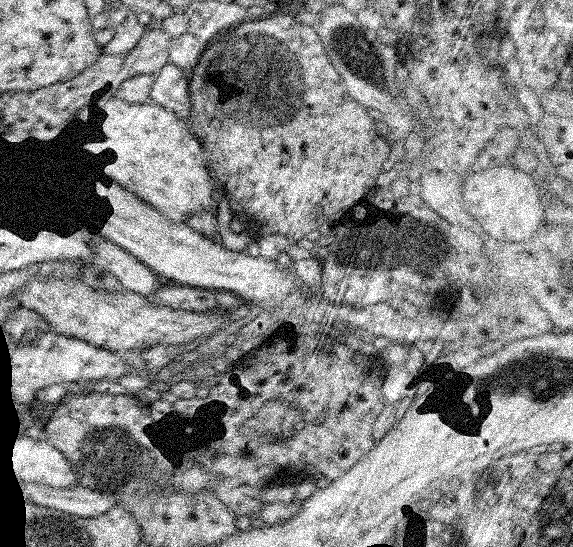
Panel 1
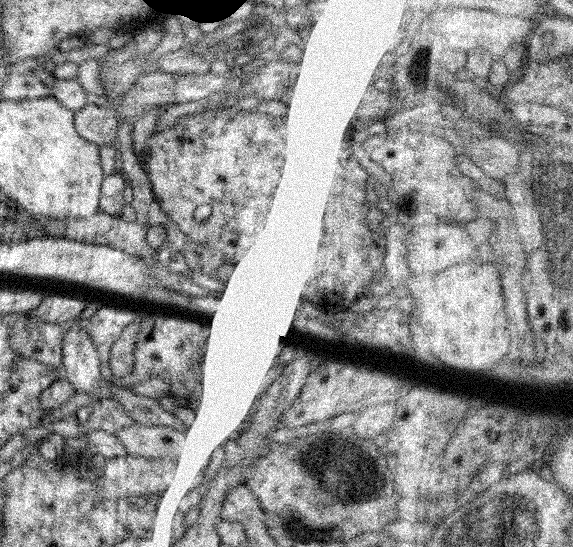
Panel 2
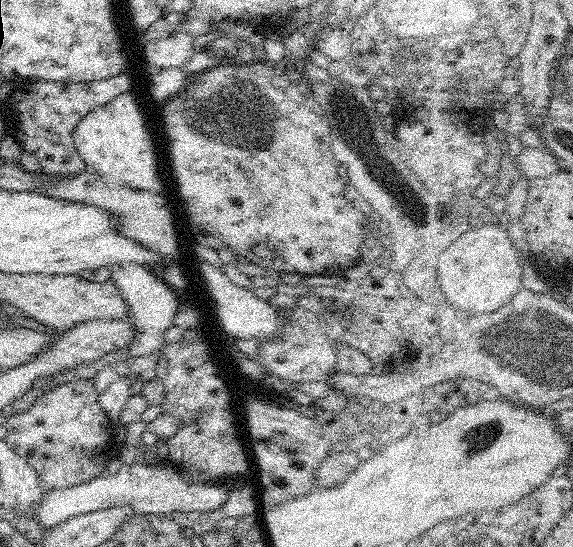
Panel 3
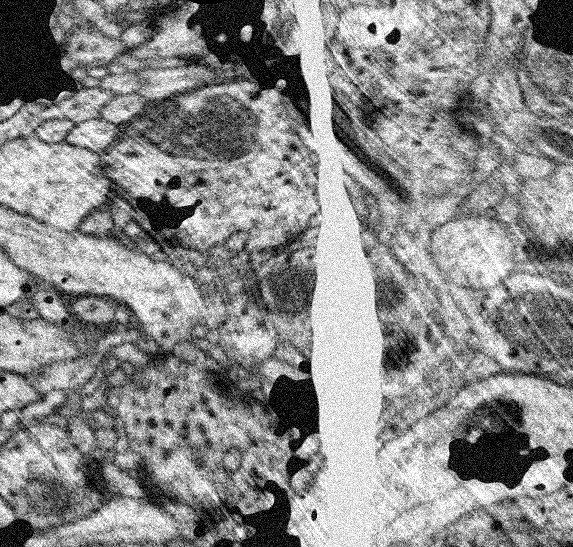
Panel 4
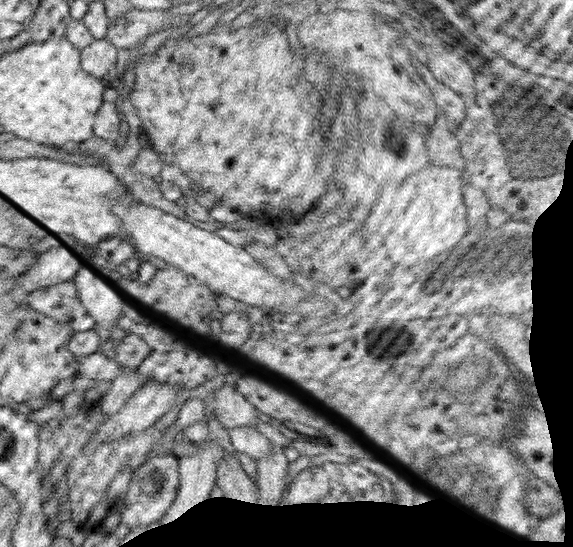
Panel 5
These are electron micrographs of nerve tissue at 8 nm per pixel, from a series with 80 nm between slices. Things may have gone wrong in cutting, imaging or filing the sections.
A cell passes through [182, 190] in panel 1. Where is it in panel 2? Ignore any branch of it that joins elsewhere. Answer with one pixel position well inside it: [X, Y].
[35, 155]

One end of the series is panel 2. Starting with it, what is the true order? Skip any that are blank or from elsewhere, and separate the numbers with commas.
2, 5, 3, 4, 1

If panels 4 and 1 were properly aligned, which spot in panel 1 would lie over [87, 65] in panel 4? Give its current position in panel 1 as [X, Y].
[153, 3]

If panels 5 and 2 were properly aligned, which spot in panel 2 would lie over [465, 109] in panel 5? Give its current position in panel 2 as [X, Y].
[513, 197]

